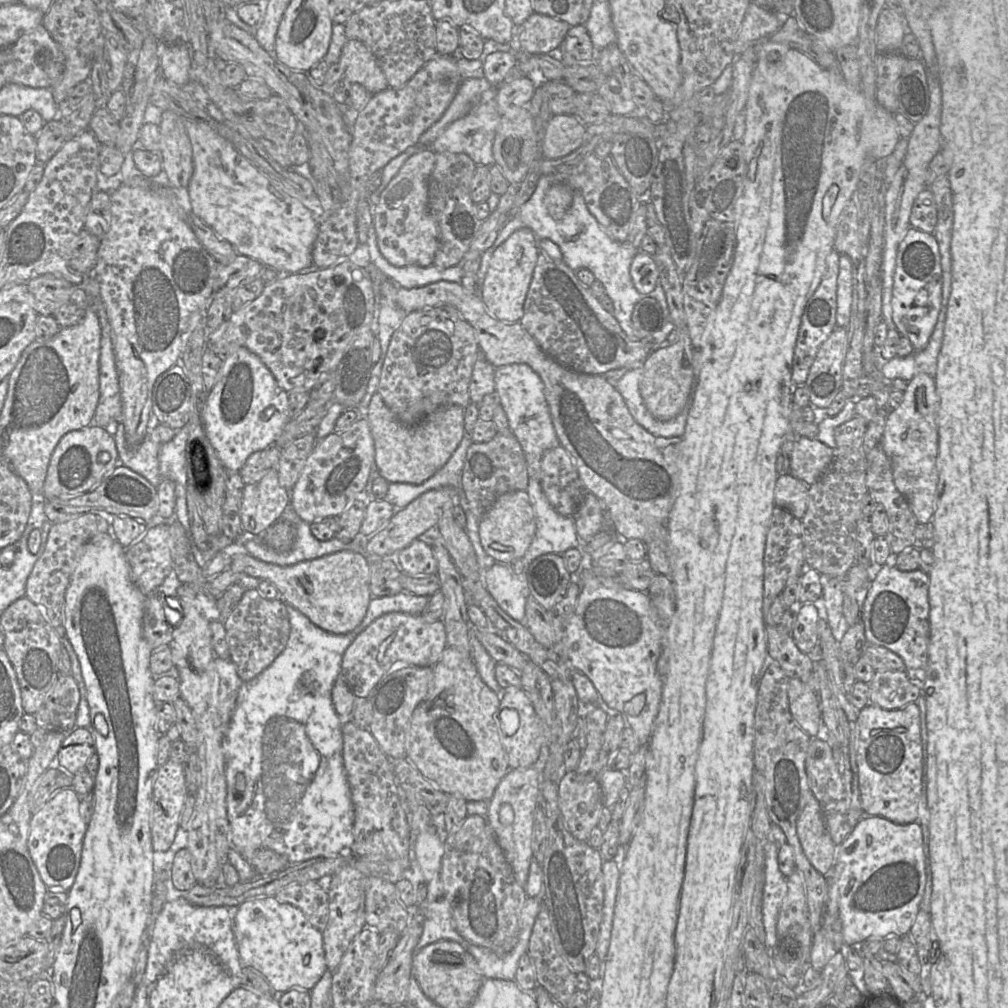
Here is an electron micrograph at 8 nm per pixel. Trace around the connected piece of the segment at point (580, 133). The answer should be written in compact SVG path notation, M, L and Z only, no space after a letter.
M552 115L542 135L540 144L542 157L561 158L575 151L582 144L586 126L574 115Z

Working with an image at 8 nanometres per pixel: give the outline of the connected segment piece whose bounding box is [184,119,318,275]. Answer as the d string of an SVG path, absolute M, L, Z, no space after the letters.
M184 119L192 146L193 175L187 187L190 211L220 238L229 242L238 254L248 256L277 272L307 273L312 267L312 249L318 233L318 221L300 200L277 189L252 163L210 127Z

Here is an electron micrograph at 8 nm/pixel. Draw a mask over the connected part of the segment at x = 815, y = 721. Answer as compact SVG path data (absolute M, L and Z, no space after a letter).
M791 678L788 685L790 712L798 726L811 738L827 741L826 727L817 695L800 679Z

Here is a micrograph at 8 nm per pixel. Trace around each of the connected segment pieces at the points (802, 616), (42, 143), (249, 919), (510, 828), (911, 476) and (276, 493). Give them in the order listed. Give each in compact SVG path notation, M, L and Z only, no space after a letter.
M802 605L791 630L791 636L804 654L810 655L818 643L818 610L814 605Z
M62 119L45 122L36 136L37 162L46 165L70 139L70 129Z
M273 896L245 901L234 909L233 931L244 966L260 972L278 996L291 989L311 991L327 970L322 932L310 924L299 908L280 903Z
M536 767L510 769L488 802L486 819L513 869L516 881L523 888L527 882L530 863L533 860L532 833L534 812L539 803L540 784L540 772Z
M925 373L917 374L908 382L900 406L887 414L885 429L881 439L881 447L891 463L894 484L897 490L906 498L919 524L929 523L935 511L936 490L939 481L938 407L939 399L934 378Z
M277 469L257 482L245 484L240 503L244 539L259 537L281 519L289 503L289 491L280 484Z

